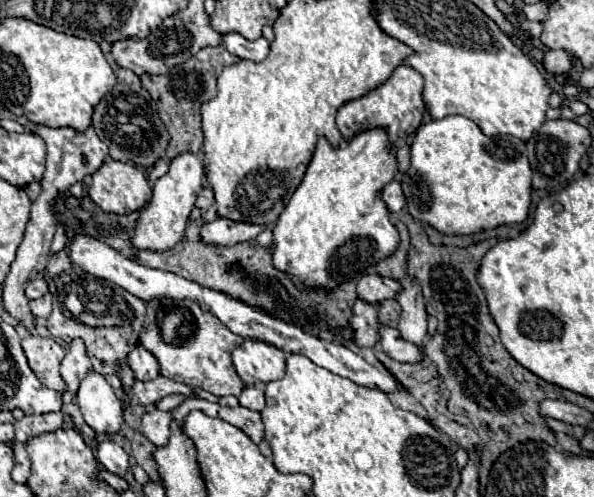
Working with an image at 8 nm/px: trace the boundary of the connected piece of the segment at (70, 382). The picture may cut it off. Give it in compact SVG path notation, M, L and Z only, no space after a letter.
M75 339L69 343L69 349L65 353L65 359L61 361L61 377L65 381L65 391L62 399L65 403L71 403L75 399L75 393L79 389L79 383L85 379L85 375L91 371L89 357L85 355L85 347L81 339Z

